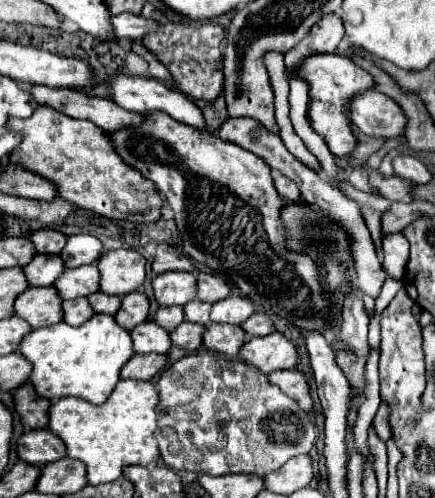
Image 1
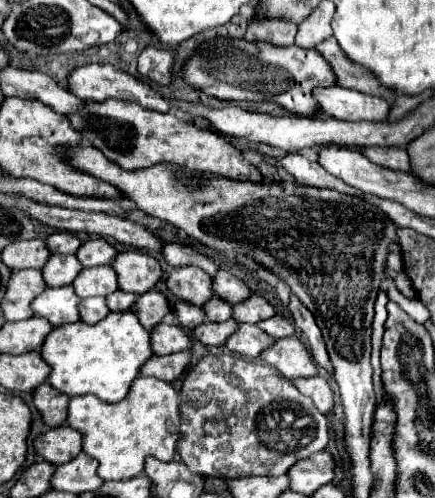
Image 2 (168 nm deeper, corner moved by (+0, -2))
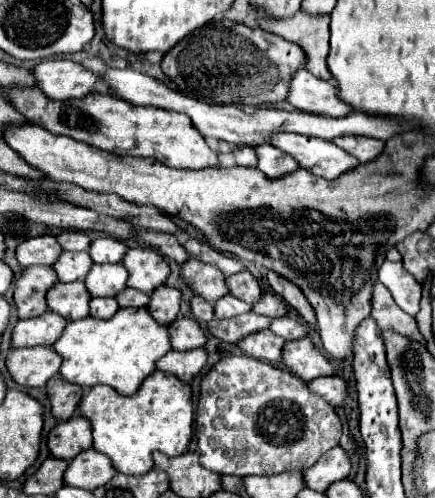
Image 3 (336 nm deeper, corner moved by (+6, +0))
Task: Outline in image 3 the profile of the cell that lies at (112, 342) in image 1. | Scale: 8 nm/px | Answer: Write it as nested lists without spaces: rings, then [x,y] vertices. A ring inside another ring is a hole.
[[[120,308],[112,318],[100,320],[100,318],[82,318],[68,324],[68,330],[64,330],[64,338],[52,346],[56,352],[62,354],[62,378],[68,378],[68,382],[76,382],[80,386],[96,386],[96,384],[108,384],[116,388],[120,394],[134,394],[140,386],[140,382],[150,376],[156,370],[156,360],[160,360],[164,354],[172,350],[168,326],[158,324],[150,314],[148,308]]]

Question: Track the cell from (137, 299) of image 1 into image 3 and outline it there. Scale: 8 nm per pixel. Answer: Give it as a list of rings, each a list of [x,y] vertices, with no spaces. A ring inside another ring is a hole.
[[[160,286],[158,290],[152,292],[152,302],[148,304],[148,310],[152,318],[160,324],[172,324],[180,312],[180,302],[182,302],[182,292],[170,286]]]

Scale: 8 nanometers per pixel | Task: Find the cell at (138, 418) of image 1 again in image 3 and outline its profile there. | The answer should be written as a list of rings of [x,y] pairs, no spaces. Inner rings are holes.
[[[156,370],[152,378],[146,378],[136,394],[124,396],[118,394],[112,386],[98,384],[92,386],[82,402],[80,414],[92,422],[94,448],[108,458],[112,458],[114,468],[122,474],[144,474],[154,466],[152,452],[160,450],[168,456],[178,456],[188,452],[194,430],[194,404],[192,404],[192,386]]]

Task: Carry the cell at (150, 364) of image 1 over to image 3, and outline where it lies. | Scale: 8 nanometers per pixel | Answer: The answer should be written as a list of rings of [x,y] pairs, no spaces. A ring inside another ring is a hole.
[[[196,348],[196,350],[188,350],[188,352],[172,352],[168,354],[168,358],[160,358],[160,362],[156,362],[156,368],[162,372],[172,372],[178,378],[182,378],[182,382],[192,382],[194,376],[200,374],[200,370],[206,366],[208,360],[208,352],[204,348]]]

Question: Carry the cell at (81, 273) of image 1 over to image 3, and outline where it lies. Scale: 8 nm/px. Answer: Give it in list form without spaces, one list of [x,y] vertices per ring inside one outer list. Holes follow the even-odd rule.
[[[94,264],[84,280],[92,296],[116,296],[120,290],[126,288],[128,270],[122,264],[116,266],[100,266]]]

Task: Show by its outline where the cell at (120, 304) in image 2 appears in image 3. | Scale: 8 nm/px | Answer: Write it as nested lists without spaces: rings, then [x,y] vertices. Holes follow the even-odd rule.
[[[126,288],[122,290],[116,300],[120,302],[120,308],[126,308],[126,306],[136,306],[136,308],[144,308],[148,306],[150,302],[150,294],[144,294],[140,290],[134,290],[134,288]]]

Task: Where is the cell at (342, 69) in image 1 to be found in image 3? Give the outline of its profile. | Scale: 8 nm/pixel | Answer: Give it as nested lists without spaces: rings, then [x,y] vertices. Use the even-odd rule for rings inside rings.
[[[214,18],[168,50],[160,66],[180,92],[190,98],[212,104],[258,106],[286,98],[288,78],[304,66],[304,52],[294,42],[276,34],[226,18]]]

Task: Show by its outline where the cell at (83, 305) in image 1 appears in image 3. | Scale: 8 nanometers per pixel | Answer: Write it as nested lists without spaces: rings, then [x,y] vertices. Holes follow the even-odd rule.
[[[92,298],[90,302],[90,316],[94,318],[112,318],[118,310],[116,298]]]

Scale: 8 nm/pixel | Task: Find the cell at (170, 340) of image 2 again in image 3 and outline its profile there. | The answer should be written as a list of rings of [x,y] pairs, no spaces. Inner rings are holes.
[[[178,316],[176,322],[170,324],[172,330],[172,348],[174,350],[194,350],[202,348],[206,344],[206,332],[204,328],[188,316]]]

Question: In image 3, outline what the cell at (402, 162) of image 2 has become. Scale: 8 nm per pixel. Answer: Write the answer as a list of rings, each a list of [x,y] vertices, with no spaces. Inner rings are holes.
[[[338,136],[332,142],[342,150],[346,150],[350,156],[358,158],[362,164],[374,160],[384,150],[382,140],[368,138],[368,136]]]

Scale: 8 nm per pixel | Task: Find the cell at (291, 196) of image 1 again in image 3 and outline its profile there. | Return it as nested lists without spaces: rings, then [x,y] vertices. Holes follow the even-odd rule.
[[[236,146],[232,148],[232,156],[238,166],[256,166],[256,154],[248,146]]]

